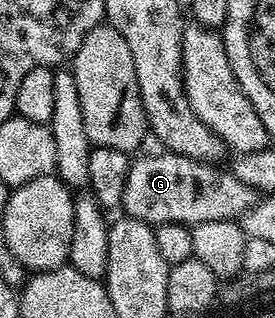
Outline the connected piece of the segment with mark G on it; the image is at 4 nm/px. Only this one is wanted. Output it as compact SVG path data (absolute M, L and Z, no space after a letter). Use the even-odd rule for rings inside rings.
M161 152L136 159L129 165L123 186L121 209L133 220L150 226L157 224L201 224L206 221L238 220L256 203L259 193L232 176L208 167L203 161Z

